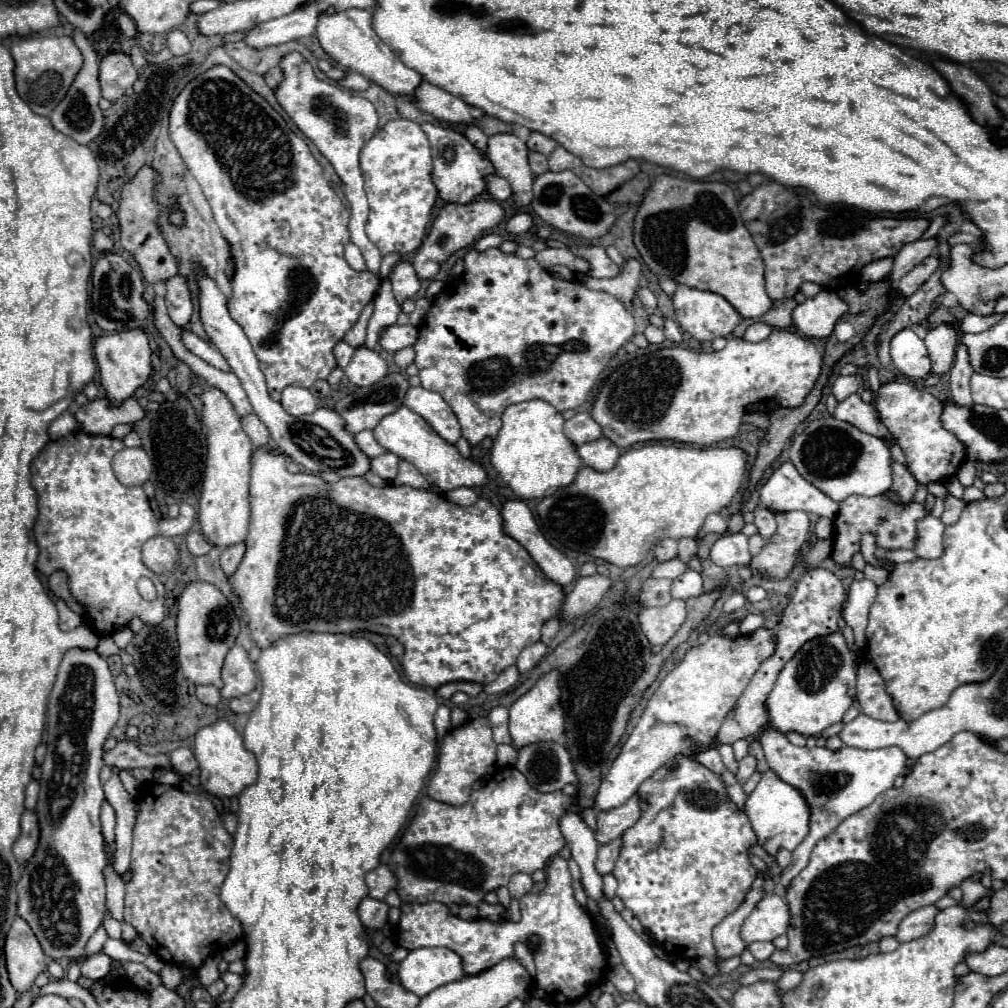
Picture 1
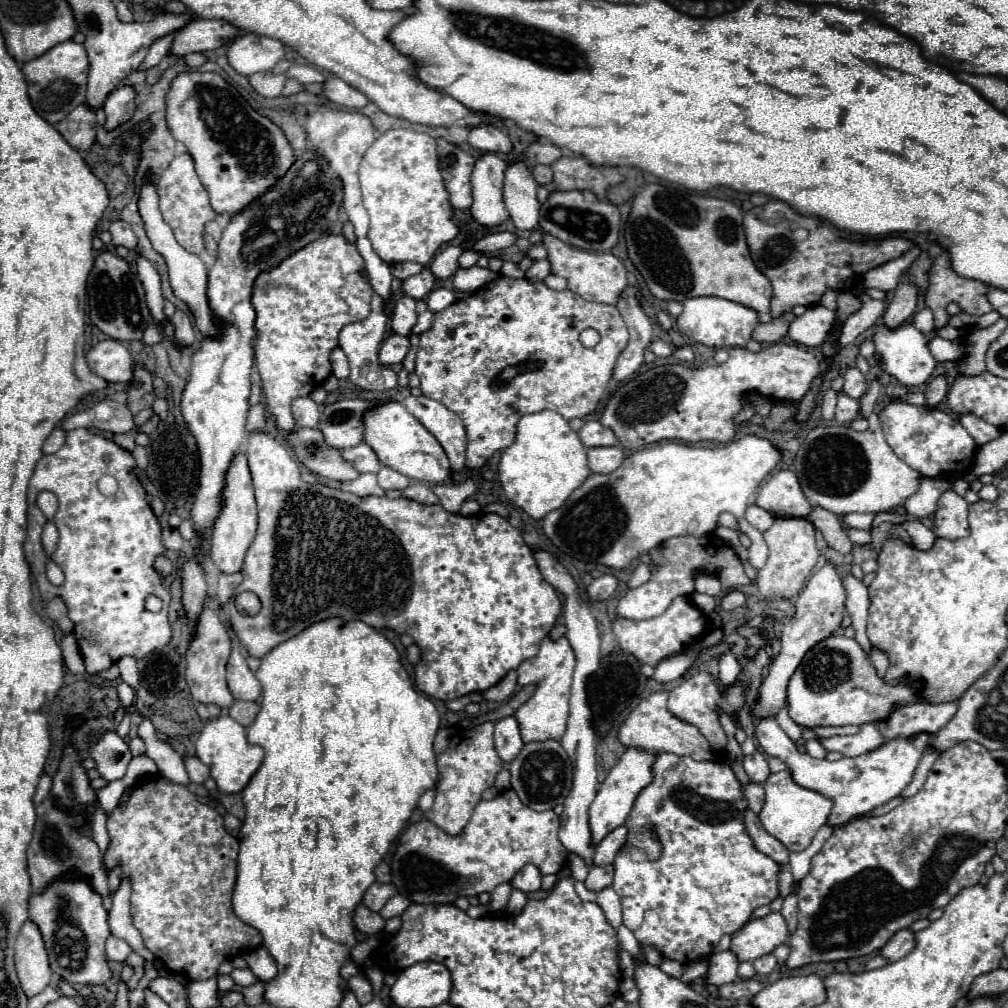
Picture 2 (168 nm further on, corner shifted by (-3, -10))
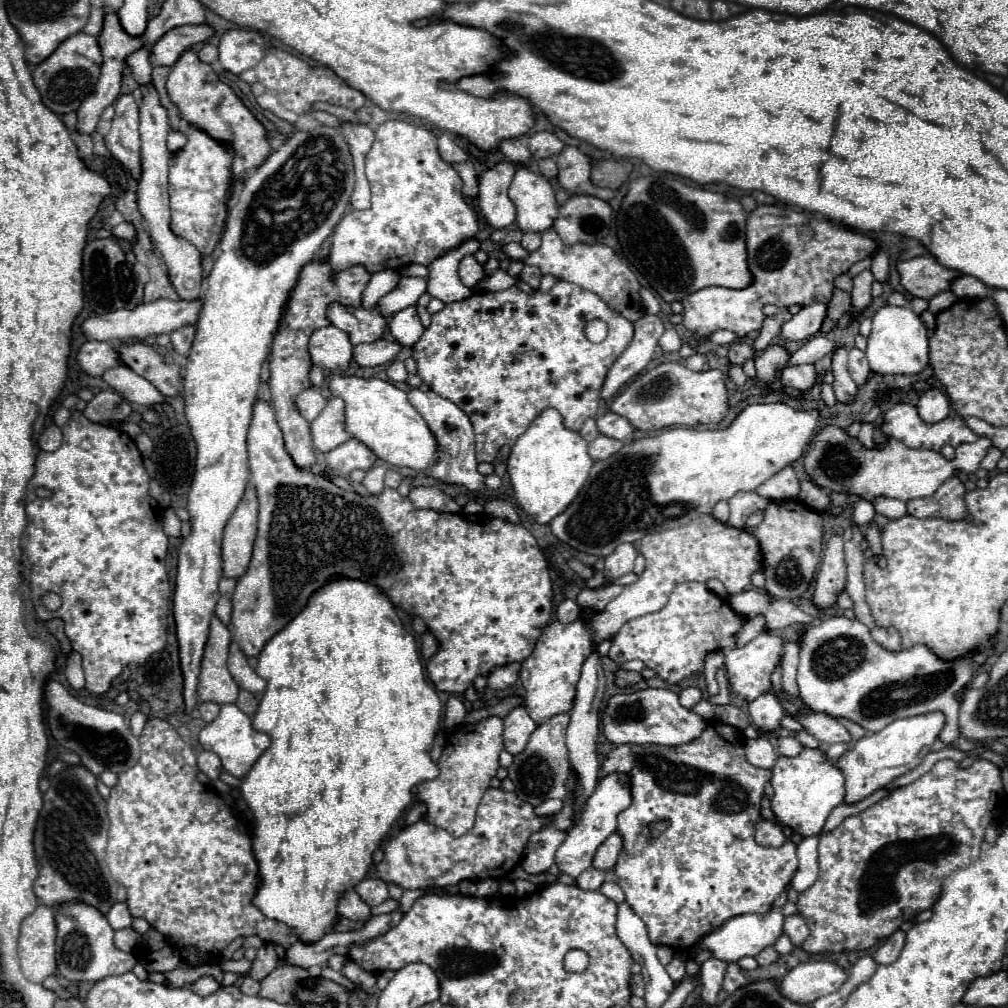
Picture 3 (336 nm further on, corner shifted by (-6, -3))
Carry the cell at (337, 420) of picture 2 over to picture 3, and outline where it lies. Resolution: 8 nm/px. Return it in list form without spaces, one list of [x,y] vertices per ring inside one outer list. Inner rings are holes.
[[[331,398],[319,418],[311,422],[311,436],[319,452],[329,452],[351,438],[345,430],[345,402],[341,398]]]

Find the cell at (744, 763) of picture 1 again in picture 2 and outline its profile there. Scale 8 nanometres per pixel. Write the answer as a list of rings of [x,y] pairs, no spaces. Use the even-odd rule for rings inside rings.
[[[760,751],[744,757],[744,771],[748,773],[748,777],[750,777],[754,783],[764,783],[764,781],[768,779],[768,775],[770,775],[766,757],[764,757]]]

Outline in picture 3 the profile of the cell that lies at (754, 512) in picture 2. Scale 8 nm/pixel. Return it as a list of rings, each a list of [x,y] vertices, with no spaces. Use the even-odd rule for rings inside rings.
[[[743,492],[737,494],[729,500],[729,508],[731,508],[731,516],[729,516],[729,526],[733,528],[743,528],[745,520],[757,512],[757,510],[767,510],[769,502],[765,498],[761,498],[757,492]]]

